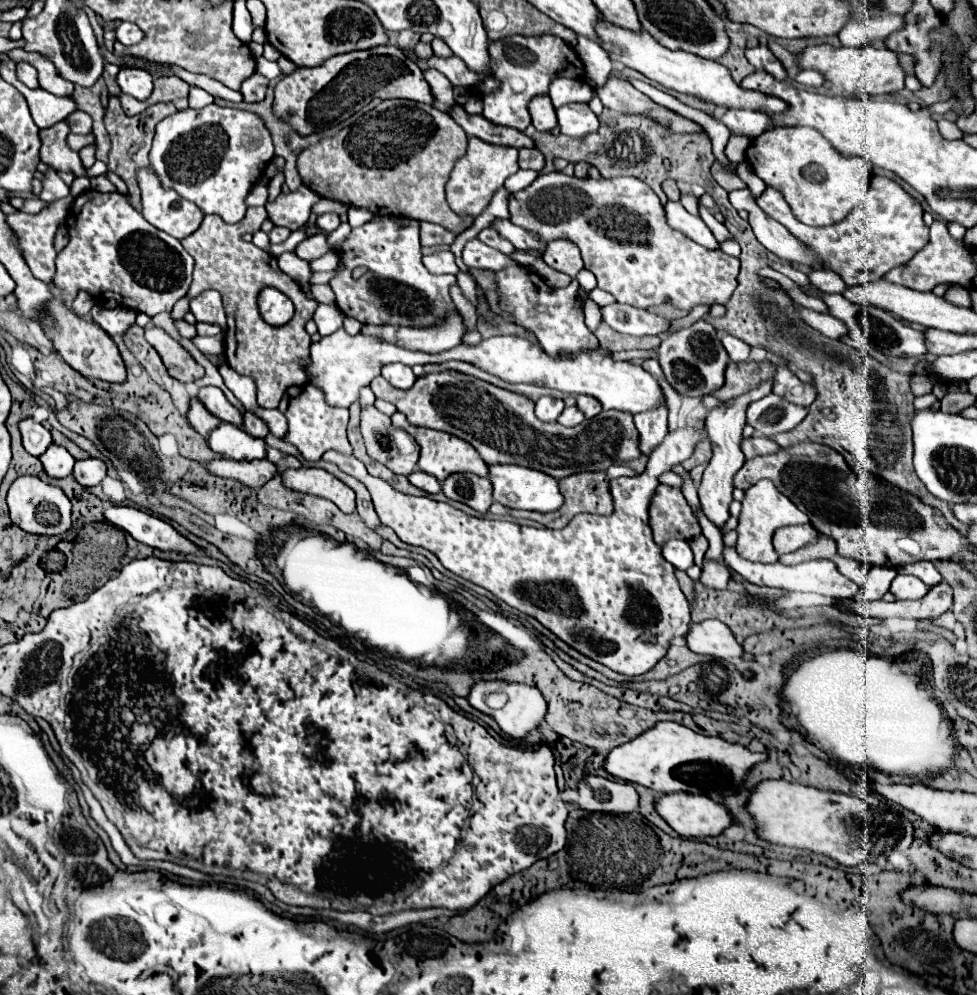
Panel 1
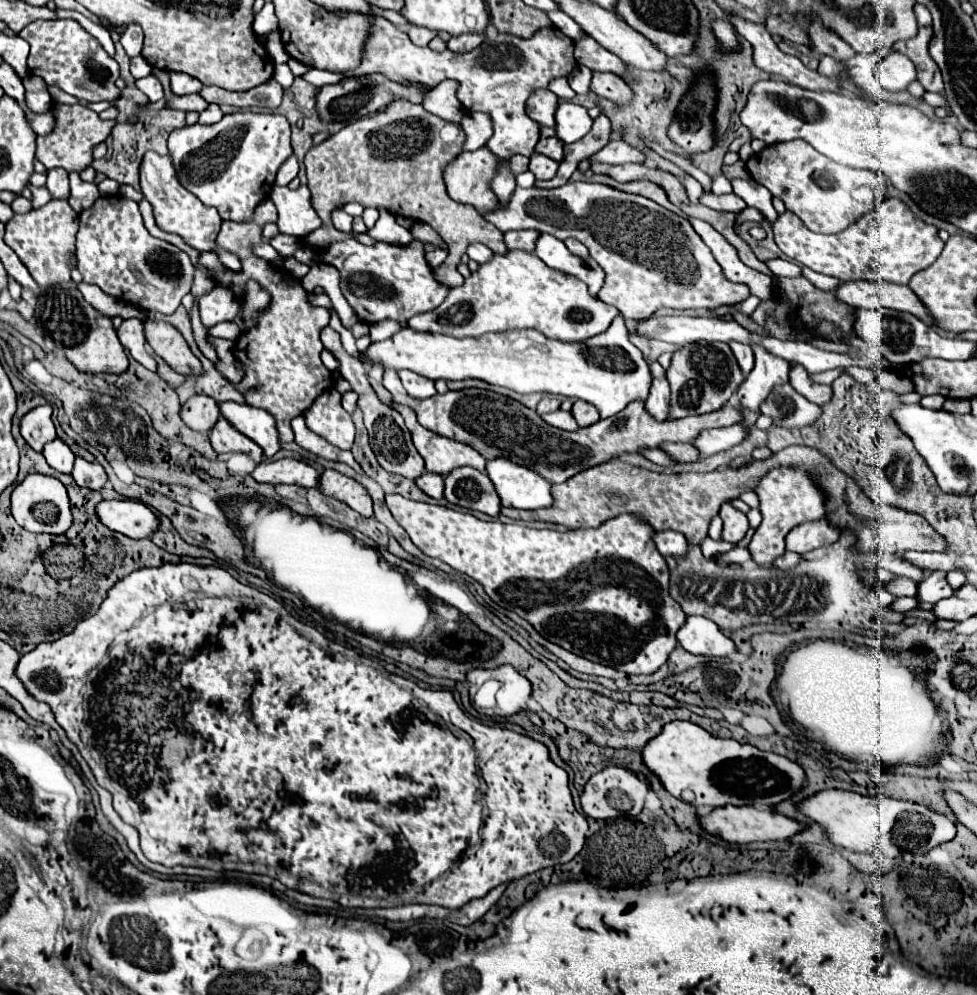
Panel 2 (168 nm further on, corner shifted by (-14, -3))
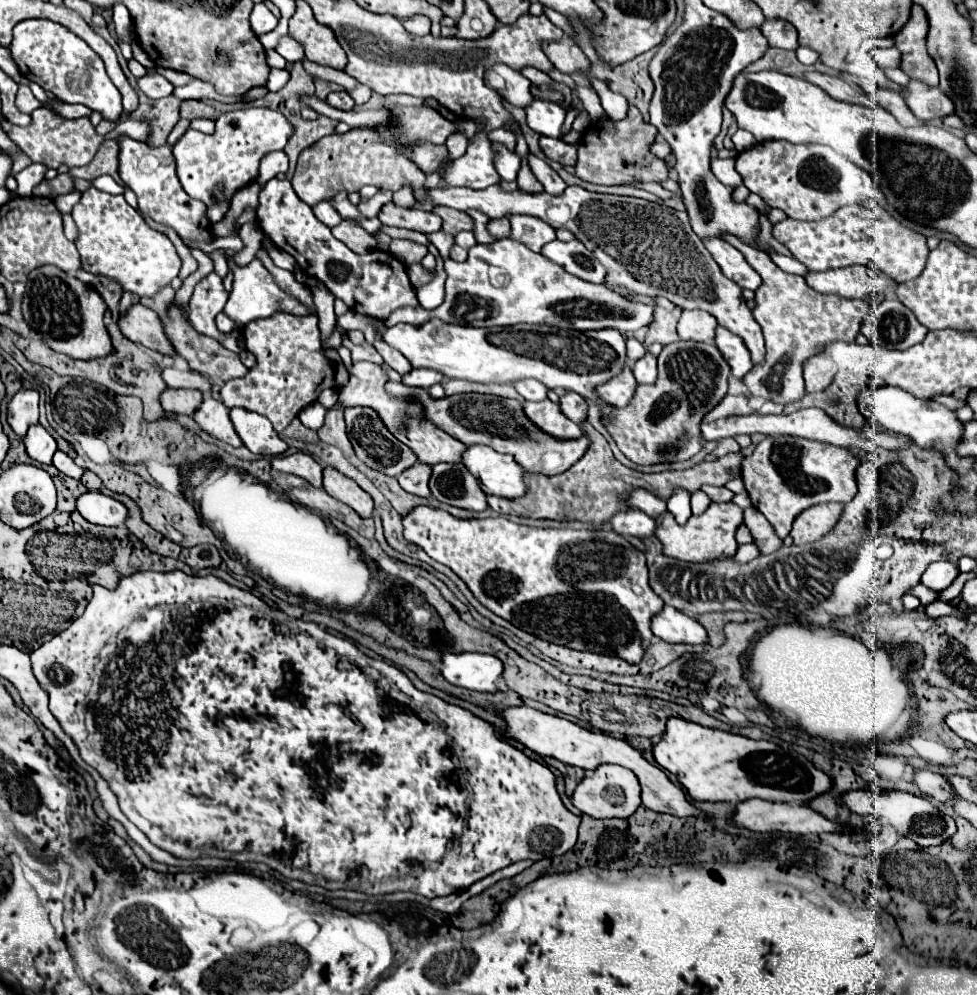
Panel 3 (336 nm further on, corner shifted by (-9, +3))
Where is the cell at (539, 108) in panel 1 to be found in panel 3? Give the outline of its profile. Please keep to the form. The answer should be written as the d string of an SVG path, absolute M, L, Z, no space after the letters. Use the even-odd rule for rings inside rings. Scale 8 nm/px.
M491 65L485 71L485 83L487 83L487 75L491 73L497 73L501 77L501 87L497 87L497 93L501 93L505 101L509 101L515 107L525 107L533 101L533 95L529 91L531 83L521 73L509 69L507 65Z

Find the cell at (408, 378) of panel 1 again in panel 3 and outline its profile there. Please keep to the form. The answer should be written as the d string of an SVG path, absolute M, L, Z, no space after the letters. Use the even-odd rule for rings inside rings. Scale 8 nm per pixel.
M413 369L411 373L403 375L403 383L411 387L431 387L441 381L443 381L443 373L437 373L433 369Z

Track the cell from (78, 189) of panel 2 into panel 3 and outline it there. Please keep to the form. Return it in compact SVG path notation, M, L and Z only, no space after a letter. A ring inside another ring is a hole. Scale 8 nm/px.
M71 191L71 193L65 193L65 195L57 195L55 197L55 205L57 205L57 209L61 213L71 213L71 209L79 201L79 197L81 197L79 191Z

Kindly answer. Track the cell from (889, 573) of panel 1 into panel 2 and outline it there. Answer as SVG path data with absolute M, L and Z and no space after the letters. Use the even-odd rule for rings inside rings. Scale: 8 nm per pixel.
M894 597L894 601L892 601L890 607L894 611L910 611L910 609L918 607L918 601L914 597Z

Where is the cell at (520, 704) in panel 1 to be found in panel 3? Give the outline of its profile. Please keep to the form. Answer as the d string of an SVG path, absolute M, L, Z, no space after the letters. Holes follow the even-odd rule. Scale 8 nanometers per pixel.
M443 653L441 675L451 683L471 691L495 693L495 681L503 673L503 663L483 653Z

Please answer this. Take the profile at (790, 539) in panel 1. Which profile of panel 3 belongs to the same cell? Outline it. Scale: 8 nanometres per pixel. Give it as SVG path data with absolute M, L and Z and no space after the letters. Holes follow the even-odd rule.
M821 503L805 509L793 521L791 537L795 539L797 545L805 545L821 539L829 529L833 529L837 519L841 517L841 511L843 511L843 503Z

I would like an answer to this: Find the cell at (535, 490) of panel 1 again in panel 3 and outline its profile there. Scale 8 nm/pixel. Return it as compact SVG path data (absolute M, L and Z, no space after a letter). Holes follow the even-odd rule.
M471 445L465 449L461 463L471 471L487 495L521 497L525 493L525 471L511 455L497 453L487 445Z

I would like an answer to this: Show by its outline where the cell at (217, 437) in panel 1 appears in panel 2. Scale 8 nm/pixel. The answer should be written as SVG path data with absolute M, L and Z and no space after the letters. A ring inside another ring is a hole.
M220 417L210 431L210 443L216 453L246 453L256 463L262 463L264 459L264 451L252 439L246 439L246 435L234 429L224 417Z

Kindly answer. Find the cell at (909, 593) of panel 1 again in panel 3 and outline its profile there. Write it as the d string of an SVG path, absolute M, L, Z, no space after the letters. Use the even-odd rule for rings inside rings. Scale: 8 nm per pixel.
M939 561L939 563L931 563L927 567L927 571L921 577L921 583L933 591L943 591L947 589L955 577L959 575L959 569L955 563L951 561Z

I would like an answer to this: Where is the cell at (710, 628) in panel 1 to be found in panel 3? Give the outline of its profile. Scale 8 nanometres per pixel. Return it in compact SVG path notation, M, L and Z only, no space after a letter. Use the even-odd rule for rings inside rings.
M663 607L657 617L651 621L653 635L667 641L667 643L691 643L703 645L707 641L707 633L701 623L693 617L679 613L673 607Z

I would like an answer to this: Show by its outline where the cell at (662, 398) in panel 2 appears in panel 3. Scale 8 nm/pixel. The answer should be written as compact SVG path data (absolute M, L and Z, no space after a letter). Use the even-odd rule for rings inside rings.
M647 351L635 365L633 365L633 375L637 383L655 383L657 379L657 359Z

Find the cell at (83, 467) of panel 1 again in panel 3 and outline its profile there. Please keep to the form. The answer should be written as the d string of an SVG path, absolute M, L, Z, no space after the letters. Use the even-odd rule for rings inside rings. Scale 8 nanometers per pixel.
M57 451L57 453L53 455L53 465L55 465L61 473L65 473L67 477L81 479L83 469L81 469L81 467L77 467L77 465L75 465L75 461L73 461L67 453L63 453L63 451Z

